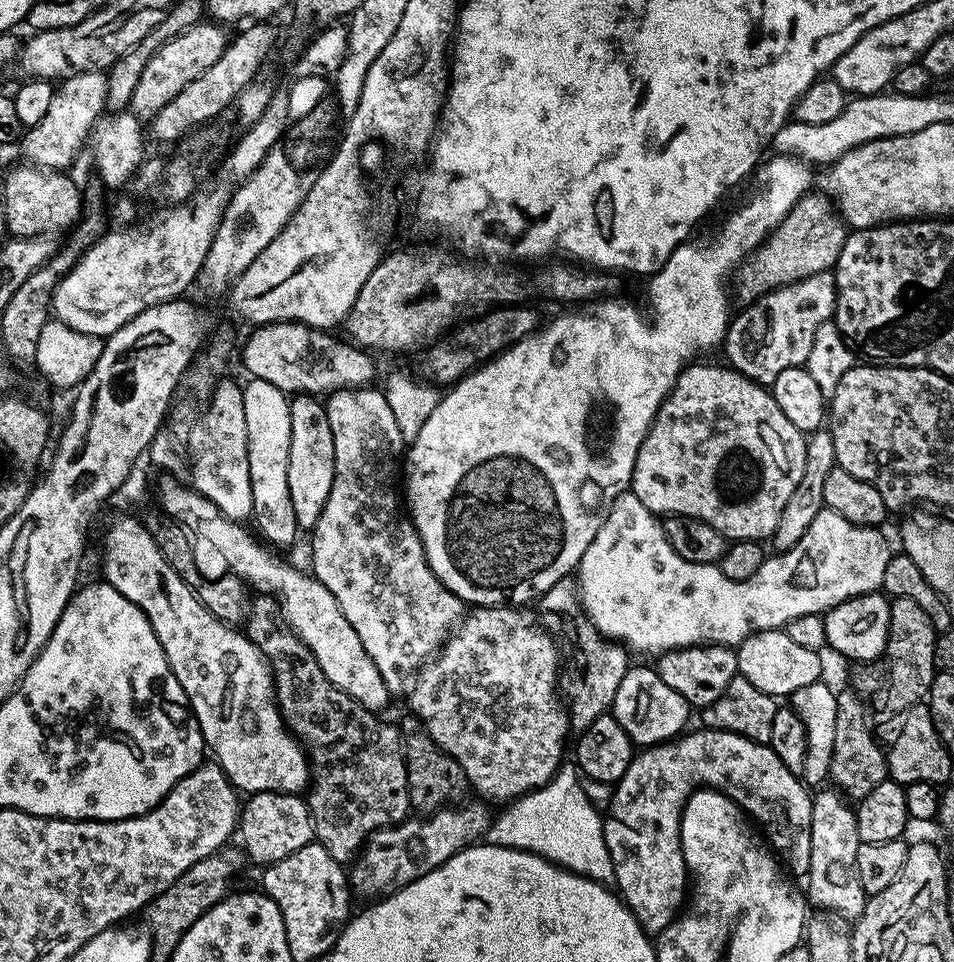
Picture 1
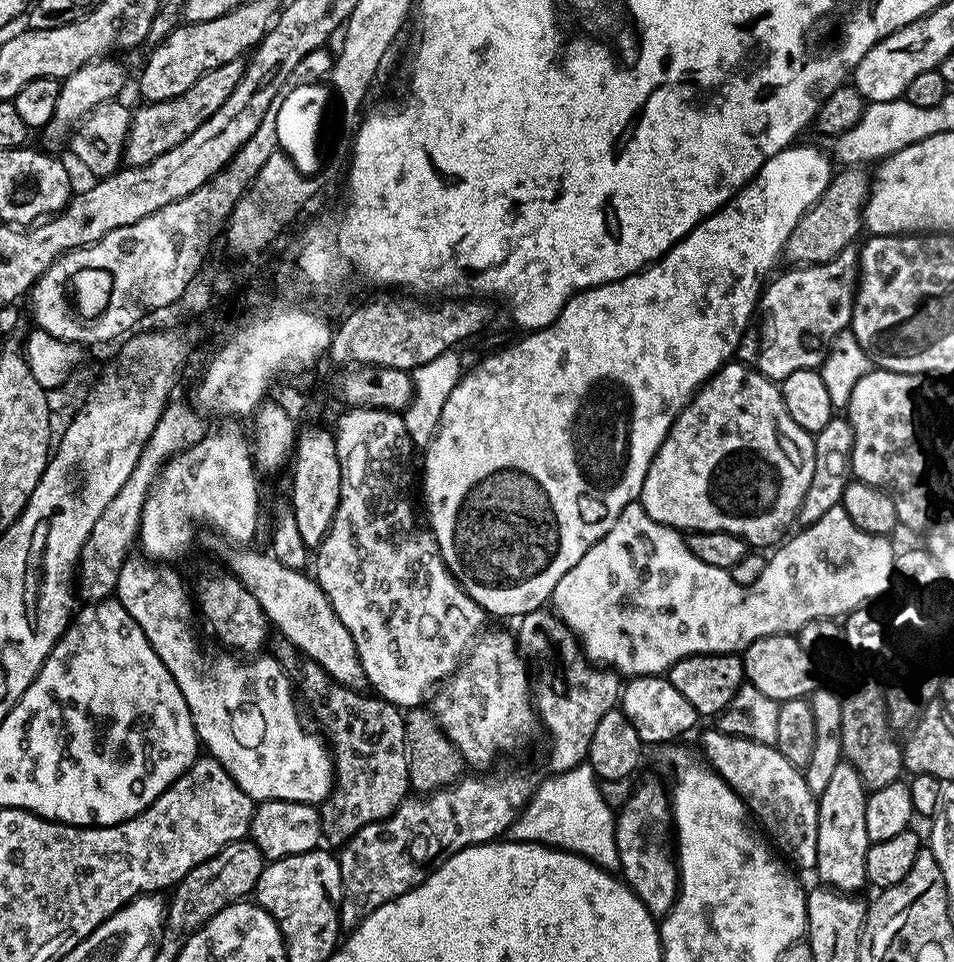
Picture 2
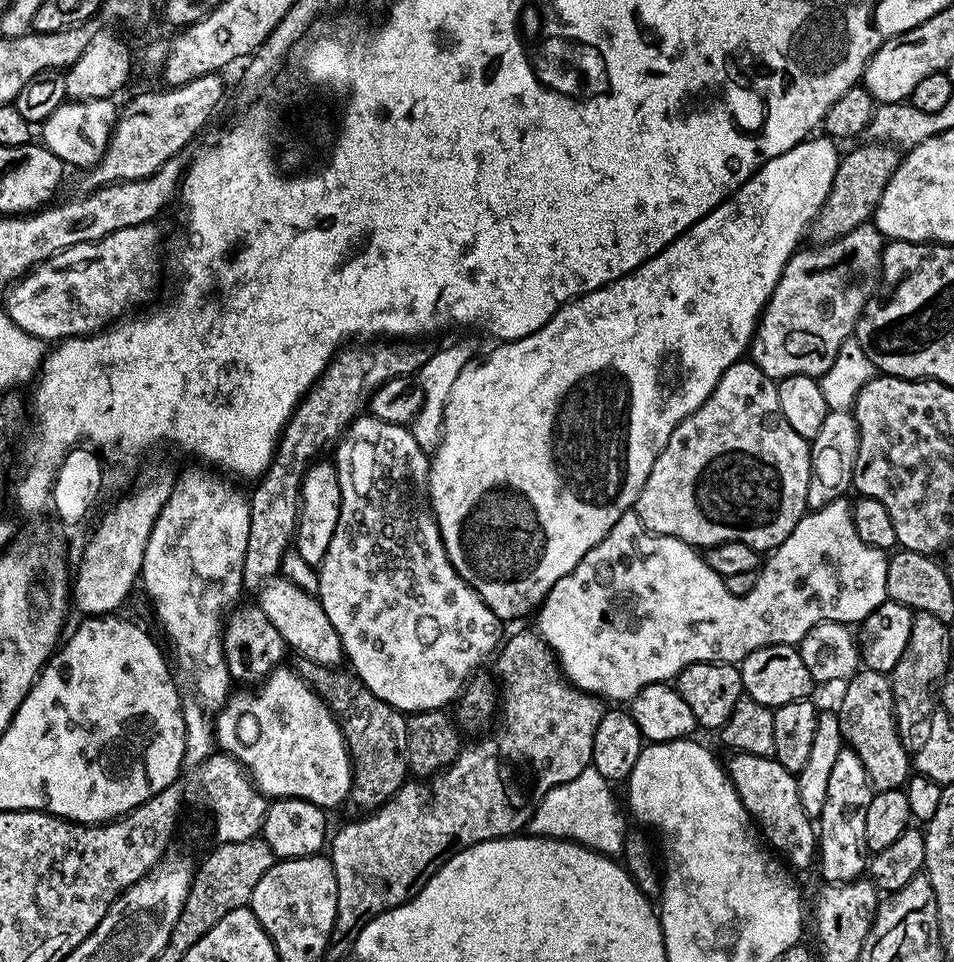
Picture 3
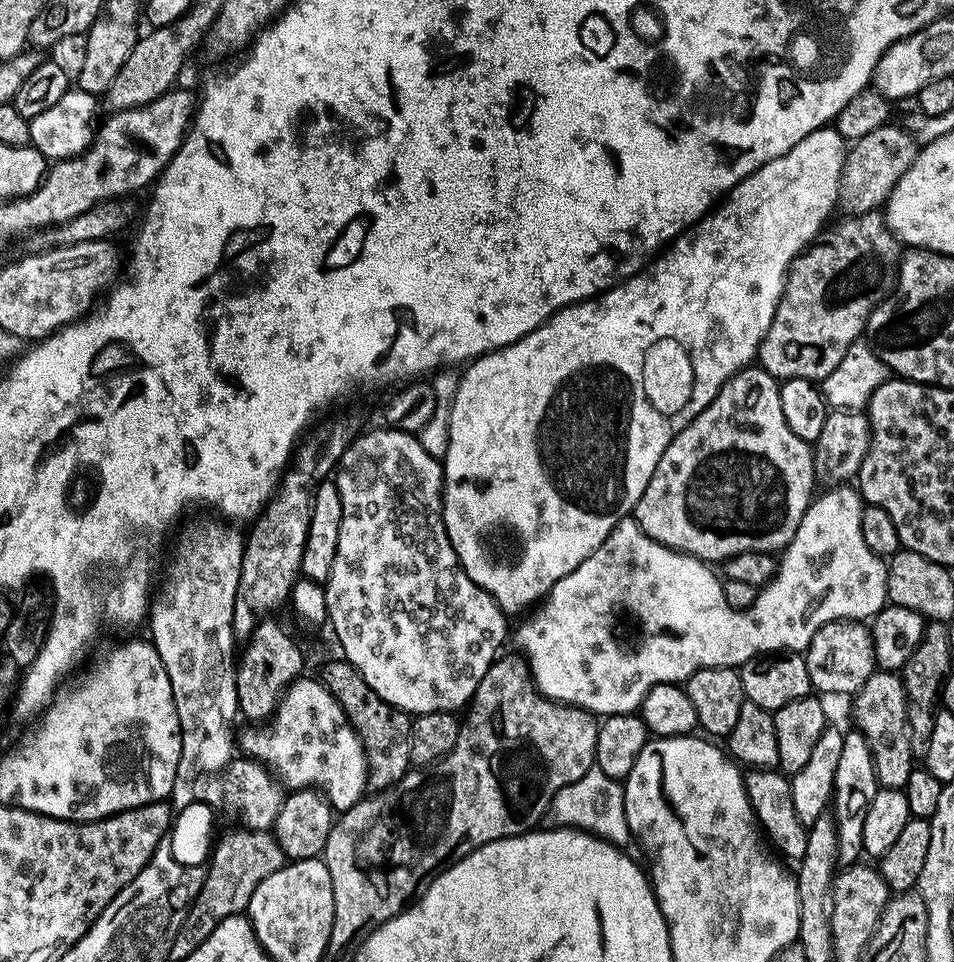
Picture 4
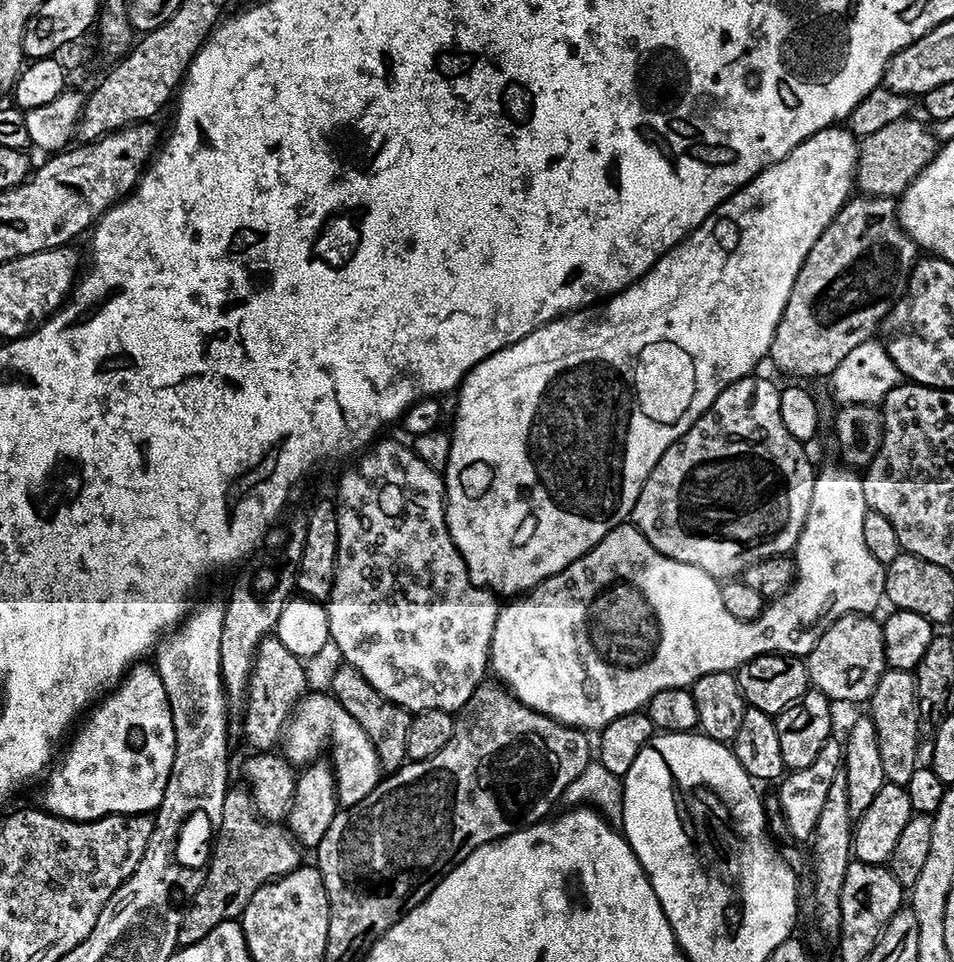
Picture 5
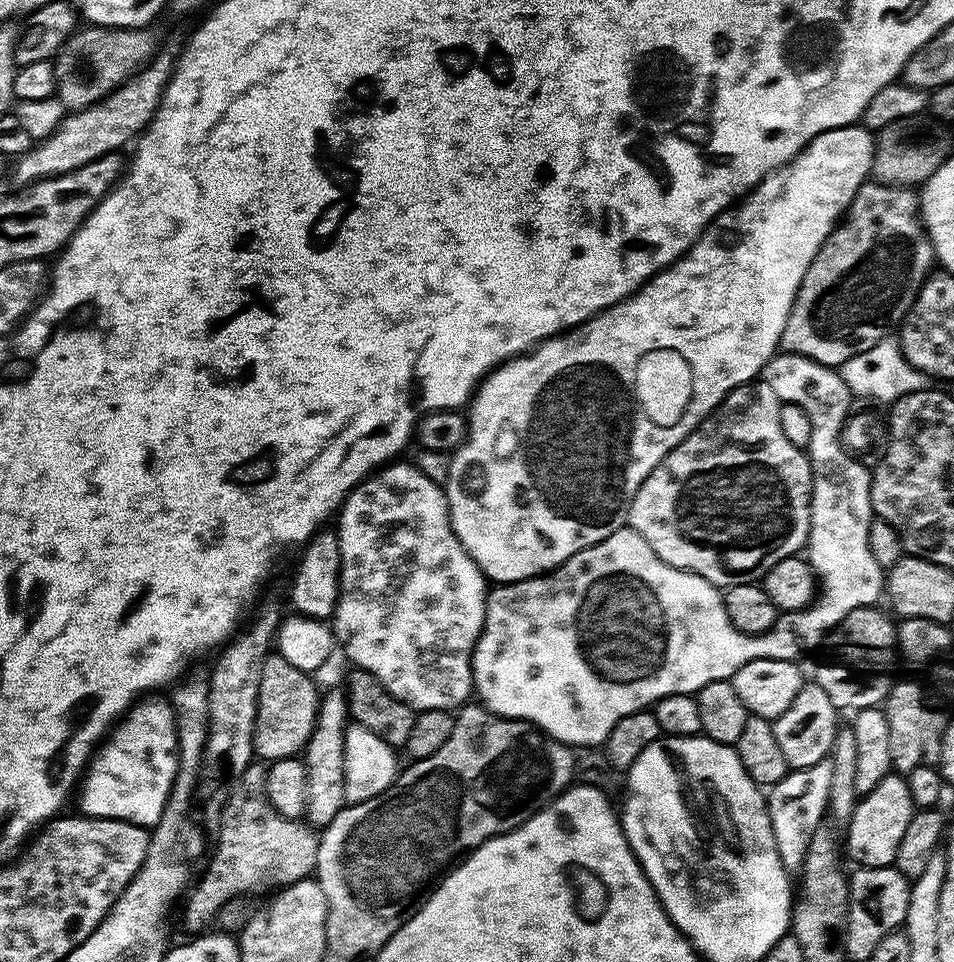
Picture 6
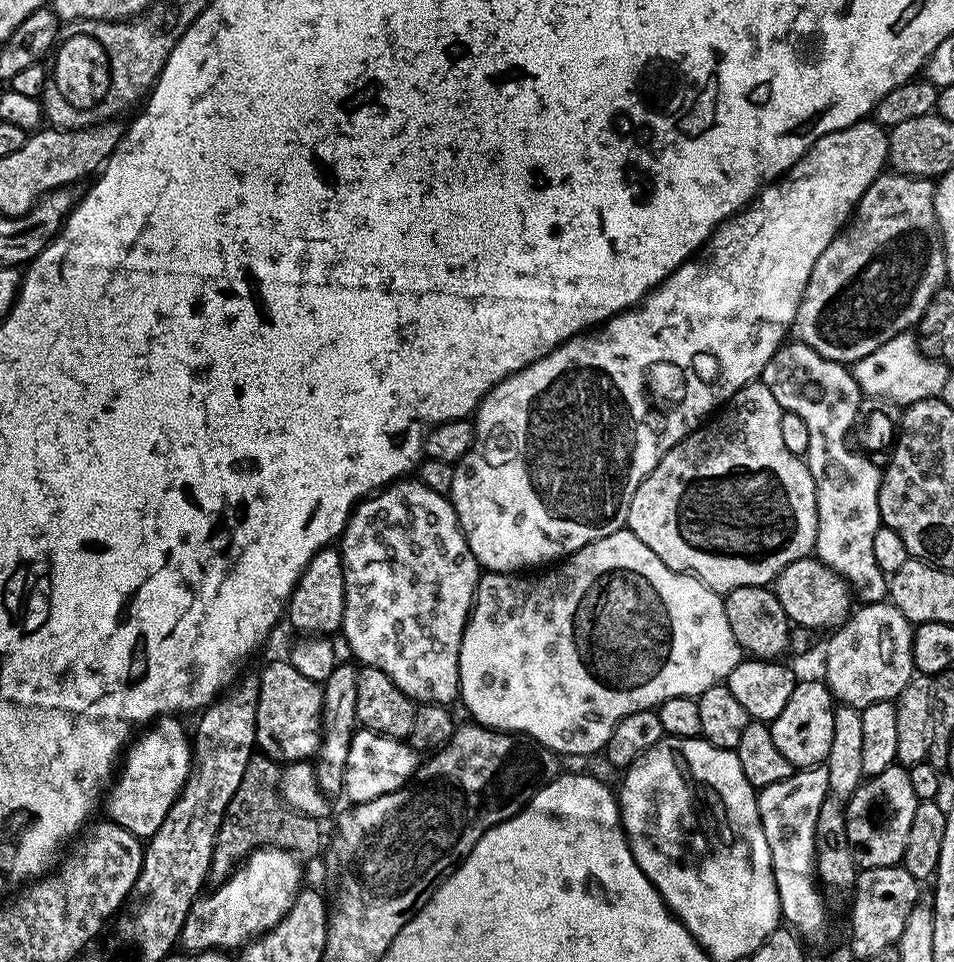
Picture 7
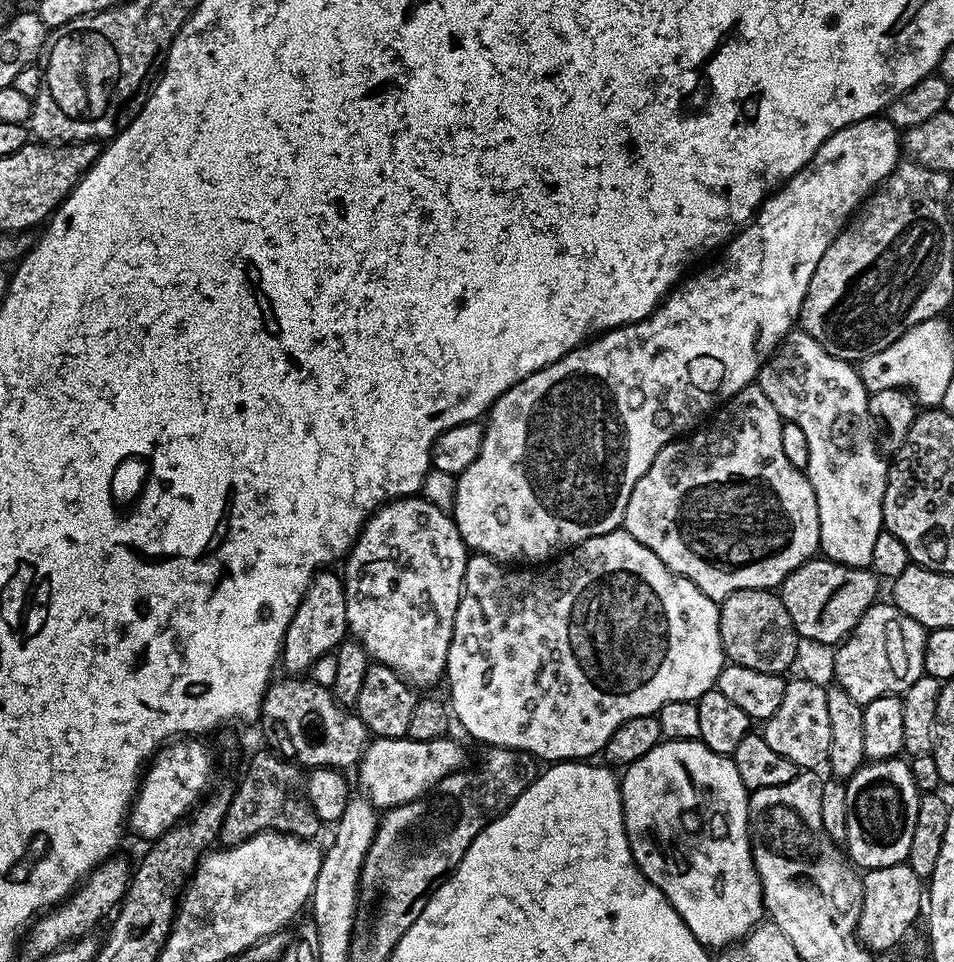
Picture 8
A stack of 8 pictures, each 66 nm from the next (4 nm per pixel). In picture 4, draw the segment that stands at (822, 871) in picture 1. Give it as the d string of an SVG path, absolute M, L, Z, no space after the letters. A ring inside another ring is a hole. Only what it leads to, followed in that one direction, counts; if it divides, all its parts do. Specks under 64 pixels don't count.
M855 730L845 731L838 771L834 774L830 805L832 817L836 820L836 837L838 838L836 859L841 865L851 866L865 855L862 826L866 822L866 810L870 810L870 802L874 802L874 794L877 790L874 758L870 754L870 746L866 742L866 738Z

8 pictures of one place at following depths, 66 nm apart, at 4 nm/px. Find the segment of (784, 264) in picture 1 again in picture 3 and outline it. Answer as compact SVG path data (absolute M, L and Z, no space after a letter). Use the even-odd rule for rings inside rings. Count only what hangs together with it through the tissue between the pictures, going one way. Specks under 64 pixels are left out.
M883 142L867 143L853 152L845 151L841 155L834 182L830 186L830 194L826 194L826 202L820 207L820 213L812 219L810 225L813 245L828 244L831 240L842 238L842 234L850 234L850 230L873 219L878 198L882 196L882 190L886 188L886 182L890 182L902 156L893 145Z

